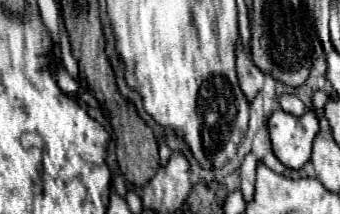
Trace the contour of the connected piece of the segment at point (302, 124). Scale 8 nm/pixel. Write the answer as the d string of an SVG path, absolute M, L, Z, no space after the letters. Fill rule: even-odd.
M278 109L268 117L266 125L274 155L290 169L304 167L312 153L312 141L320 129L318 117L312 111L294 117Z

